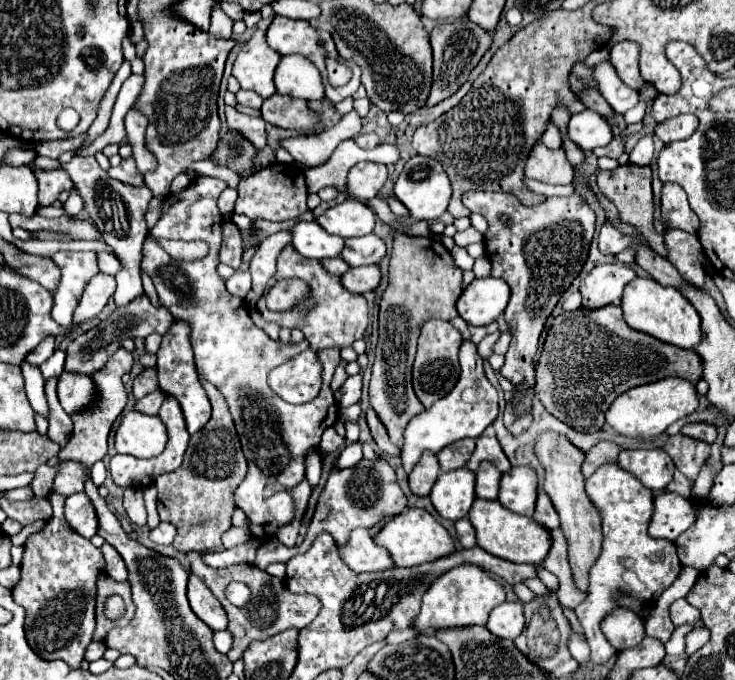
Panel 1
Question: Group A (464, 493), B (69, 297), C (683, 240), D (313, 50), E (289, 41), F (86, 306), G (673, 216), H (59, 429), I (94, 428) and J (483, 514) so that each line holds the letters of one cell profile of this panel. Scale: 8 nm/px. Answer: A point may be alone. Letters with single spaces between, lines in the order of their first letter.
A
B
C
D E
F
G
H
I
J

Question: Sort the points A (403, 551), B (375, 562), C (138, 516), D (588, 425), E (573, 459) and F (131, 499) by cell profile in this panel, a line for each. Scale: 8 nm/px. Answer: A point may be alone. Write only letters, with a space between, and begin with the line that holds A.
A
B
C F
D
E

